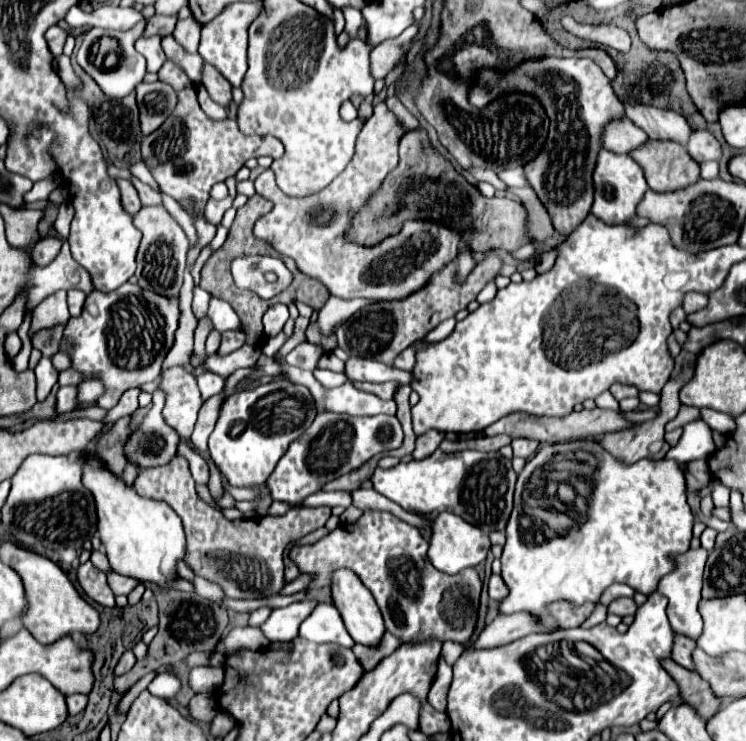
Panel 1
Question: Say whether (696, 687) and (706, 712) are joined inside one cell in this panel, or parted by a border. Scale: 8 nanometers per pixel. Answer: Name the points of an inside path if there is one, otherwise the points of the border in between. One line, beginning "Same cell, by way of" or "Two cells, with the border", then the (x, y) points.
Same cell, by way of (706, 699)

